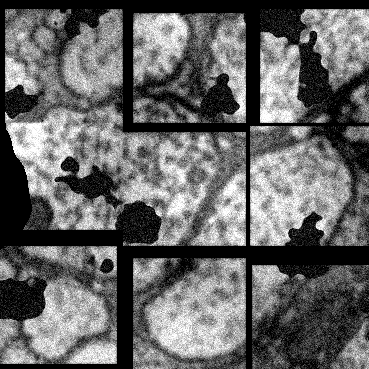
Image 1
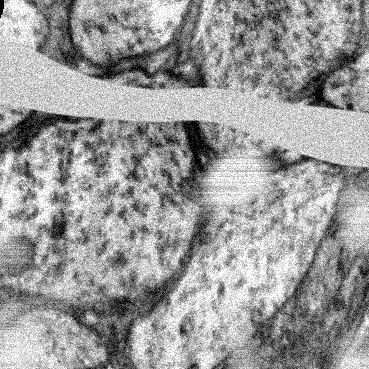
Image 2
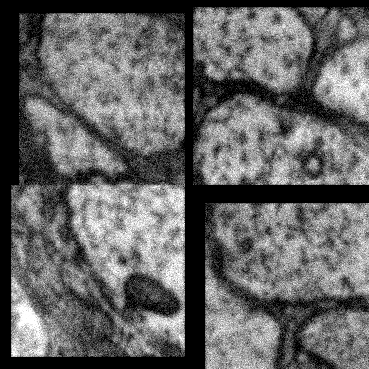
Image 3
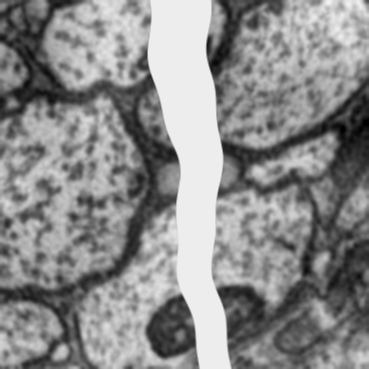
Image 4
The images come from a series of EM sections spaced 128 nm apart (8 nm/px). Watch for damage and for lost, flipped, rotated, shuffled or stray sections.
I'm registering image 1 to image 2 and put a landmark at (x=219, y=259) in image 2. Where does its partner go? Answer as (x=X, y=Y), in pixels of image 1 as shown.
(x=219, y=236)

